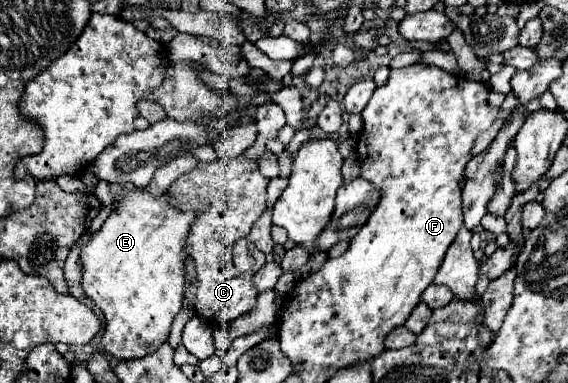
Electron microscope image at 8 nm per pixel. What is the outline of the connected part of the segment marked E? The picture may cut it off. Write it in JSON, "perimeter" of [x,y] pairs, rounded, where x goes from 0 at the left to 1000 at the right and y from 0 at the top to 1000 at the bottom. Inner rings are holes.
{"perimeter":[[[238,493],[139,661],[146,760],[185,822],[181,916],[202,937],[245,937],[280,911],[322,796],[322,640],[343,556],[312,551],[290,520],[290,504],[269,514],[255,493]]]}

